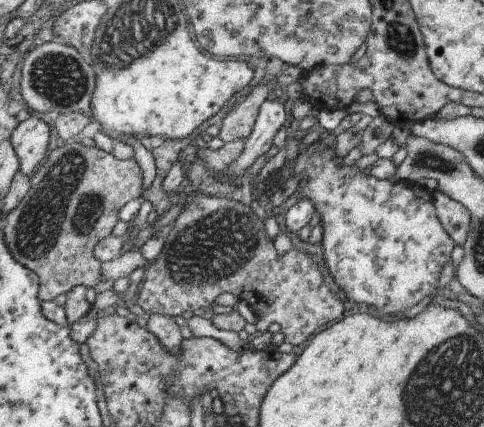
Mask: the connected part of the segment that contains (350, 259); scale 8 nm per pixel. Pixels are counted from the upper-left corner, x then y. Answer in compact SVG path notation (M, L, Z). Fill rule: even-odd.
M294 135L287 136L285 164L292 166L292 175L300 174L297 188L299 198L310 196L316 204L316 212L321 214L323 257L330 276L341 288L340 293L358 304L374 306L380 314L386 316L404 312L430 296L438 288L440 272L451 259L456 245L438 218L433 192L416 182L392 182L372 174L366 176L357 163L343 166L344 158L335 157L336 145L327 148L314 142L306 150L300 146L302 139Z

